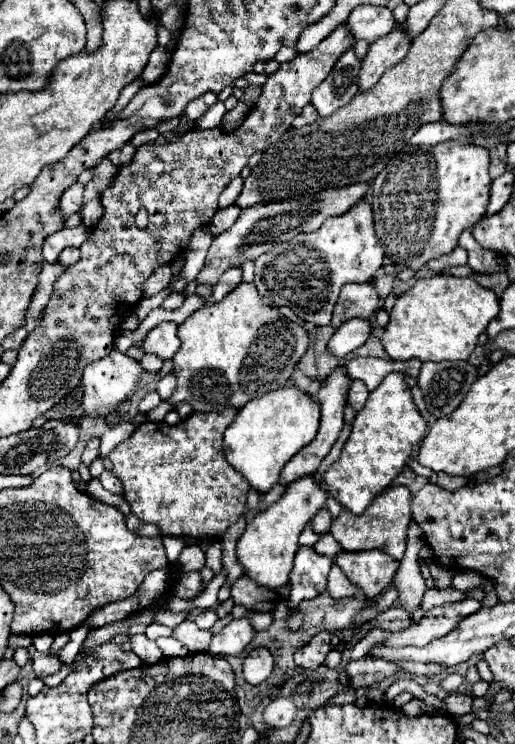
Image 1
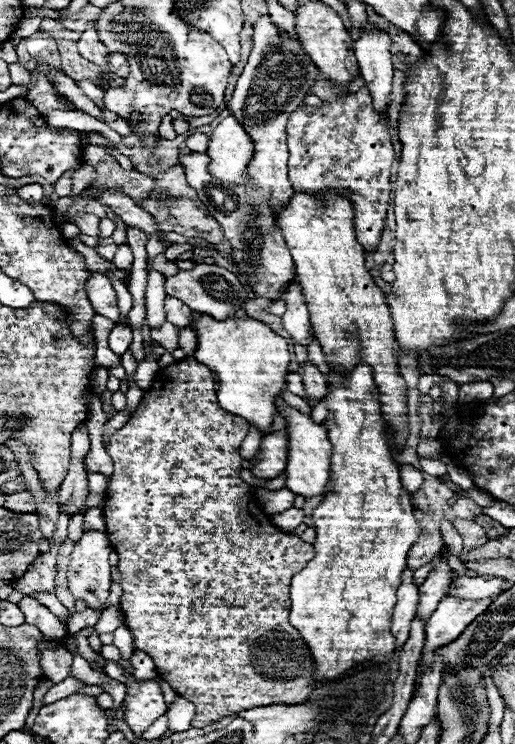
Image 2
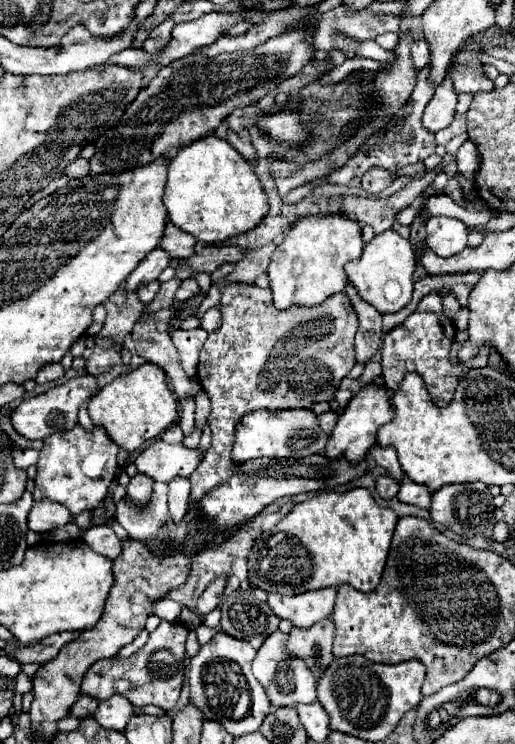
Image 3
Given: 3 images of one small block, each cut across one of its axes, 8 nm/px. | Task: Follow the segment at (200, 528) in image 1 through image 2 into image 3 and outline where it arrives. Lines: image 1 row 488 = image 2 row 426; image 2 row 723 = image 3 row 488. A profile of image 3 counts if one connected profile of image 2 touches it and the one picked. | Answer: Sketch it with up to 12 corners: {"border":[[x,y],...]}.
{"border":[[230,284],[196,374],[212,446],[200,498],[242,468],[236,426],[260,408],[330,402],[356,364],[346,292],[278,312]]}

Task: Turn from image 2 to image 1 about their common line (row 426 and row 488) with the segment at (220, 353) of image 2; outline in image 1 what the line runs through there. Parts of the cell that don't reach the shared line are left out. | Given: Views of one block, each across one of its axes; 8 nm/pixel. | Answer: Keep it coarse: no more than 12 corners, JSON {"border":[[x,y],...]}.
{"border":[[298,386],[250,400],[224,432],[226,460],[258,492],[318,432]]}

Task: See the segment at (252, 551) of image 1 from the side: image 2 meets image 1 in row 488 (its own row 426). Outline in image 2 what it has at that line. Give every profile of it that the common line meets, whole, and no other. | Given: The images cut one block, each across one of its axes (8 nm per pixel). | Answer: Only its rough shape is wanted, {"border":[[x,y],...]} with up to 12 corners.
{"border":[[282,398],[286,488],[304,498],[326,492],[326,428]]}

